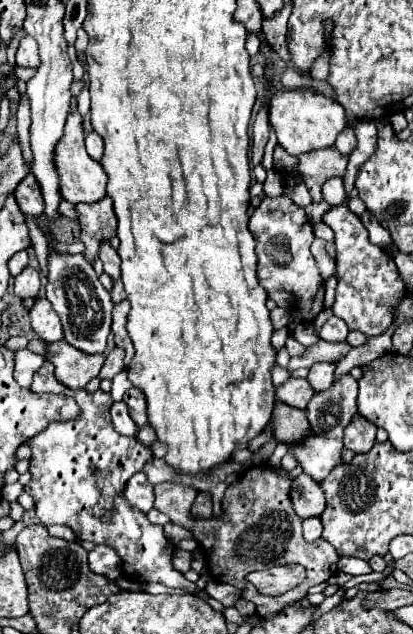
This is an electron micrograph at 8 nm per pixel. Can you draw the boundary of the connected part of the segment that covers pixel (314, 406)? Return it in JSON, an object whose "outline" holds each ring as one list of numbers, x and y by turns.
{"outline":[[343,375,331,389,313,395,305,413,317,435,343,439,343,429,357,413,357,381,351,375]]}

